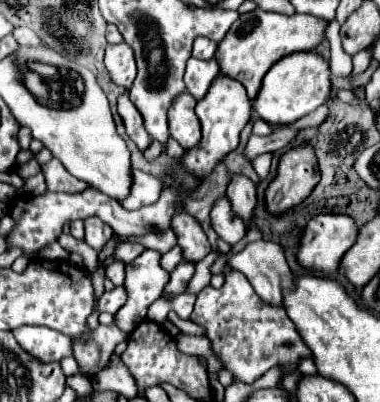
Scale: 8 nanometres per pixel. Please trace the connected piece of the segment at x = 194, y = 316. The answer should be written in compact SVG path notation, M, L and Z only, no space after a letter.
M229 271L225 275L221 289L205 287L197 295L189 321L205 329L213 355L219 359L223 369L231 371L233 379L241 383L251 385L273 367L281 367L283 375L287 375L299 367L301 359L311 357L311 349L301 339L285 309L265 305L249 285L247 277L237 271Z

